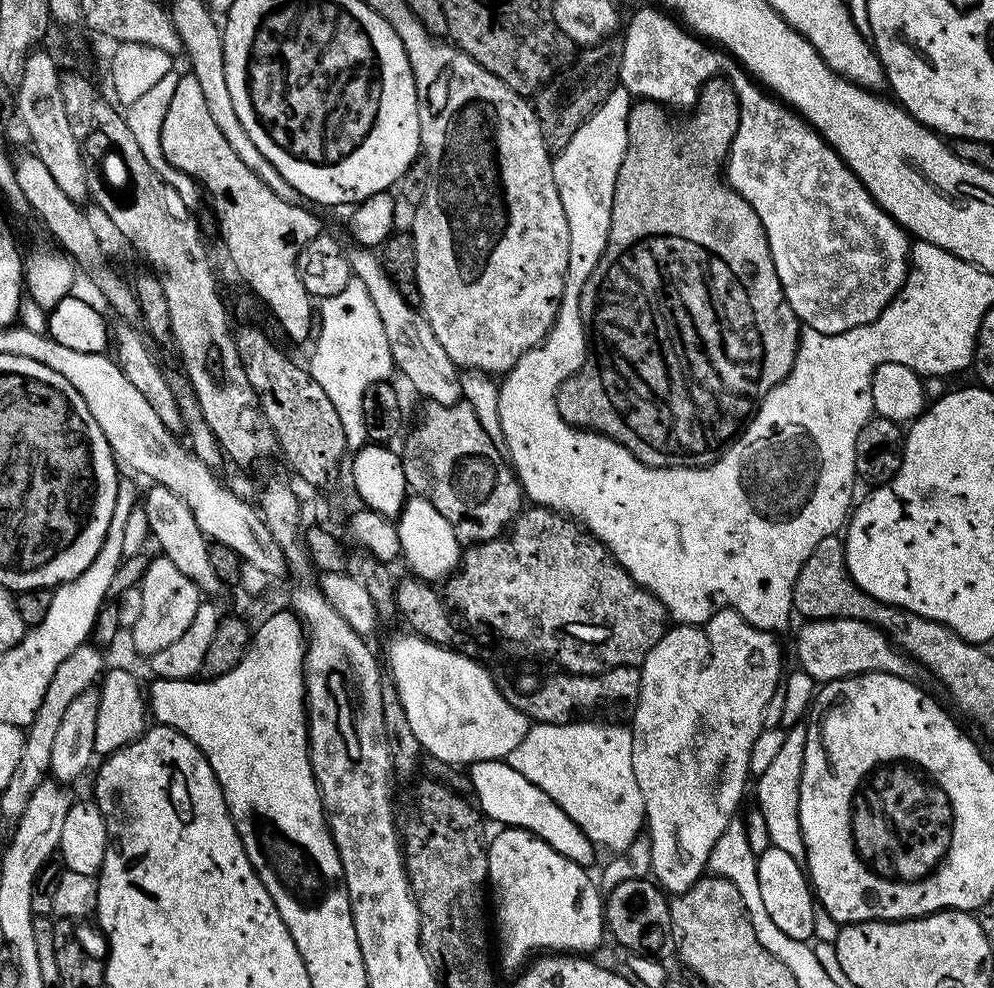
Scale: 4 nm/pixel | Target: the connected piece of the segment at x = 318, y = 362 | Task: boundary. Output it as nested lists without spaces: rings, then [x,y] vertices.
[[[353,278],[350,282],[346,282],[346,290],[338,290],[338,294],[323,297],[321,304],[324,305],[321,308],[319,305],[318,308],[316,349],[312,352],[310,371],[314,382],[318,382],[322,390],[326,390],[326,398],[334,402],[334,410],[338,410],[345,445],[355,450],[364,447],[368,440],[366,422],[362,422],[362,394],[366,394],[366,386],[379,380],[388,380],[393,375],[394,365],[390,346],[386,342],[386,330],[382,330],[382,318],[378,318],[378,310],[374,310],[374,302],[370,302],[370,294],[361,280]]]

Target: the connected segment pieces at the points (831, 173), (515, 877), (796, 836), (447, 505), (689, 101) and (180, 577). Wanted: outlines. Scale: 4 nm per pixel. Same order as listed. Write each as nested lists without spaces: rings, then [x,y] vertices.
[[[747,72],[742,76],[735,76],[730,83],[740,103],[740,121],[732,148],[728,152],[726,179],[735,192],[742,194],[742,198],[746,198],[750,206],[754,206],[754,214],[758,214],[766,230],[766,238],[770,242],[770,254],[774,258],[774,266],[782,282],[784,297],[790,302],[801,325],[818,330],[822,334],[842,334],[846,330],[854,330],[854,326],[866,326],[874,322],[882,314],[882,310],[886,310],[889,302],[898,295],[904,285],[904,279],[908,276],[910,237],[907,231],[897,224],[893,216],[884,212],[882,206],[878,206],[878,202],[868,193],[866,186],[862,186],[860,179],[845,166],[844,160],[820,137],[820,133],[812,125],[807,124],[801,116],[797,116],[787,104],[762,90],[761,85],[757,84]]]
[[[501,827],[499,831],[487,845],[488,884],[491,895],[496,895],[496,920],[500,923],[499,963],[501,960],[506,967],[520,970],[537,954],[592,954],[606,940],[606,925],[602,892],[600,896],[595,882],[588,877],[589,869],[563,857],[526,829]]]
[[[798,723],[787,729],[782,750],[778,750],[774,762],[766,766],[766,770],[755,777],[756,802],[755,807],[760,810],[766,820],[766,829],[769,834],[769,842],[784,852],[788,852],[794,859],[803,861],[805,846],[802,842],[800,819],[798,818],[798,794],[802,782],[802,762],[804,761],[804,747],[806,746],[807,727]]]
[[[428,402],[423,406],[424,413],[421,414],[416,429],[408,437],[403,437],[405,440],[402,459],[409,489],[426,502],[430,502],[430,506],[434,506],[434,510],[438,510],[438,514],[442,514],[442,518],[450,522],[454,534],[465,545],[481,544],[505,535],[512,521],[522,511],[520,481],[516,479],[516,473],[506,459],[505,453],[495,448],[489,435],[482,430],[482,425],[469,404]]]
[[[656,6],[640,8],[633,14],[624,36],[624,49],[618,59],[619,87],[625,88],[633,98],[655,100],[673,109],[691,109],[700,85],[711,79],[708,60],[712,60],[712,56],[708,56],[708,47],[703,39],[683,30],[667,11]]]
[[[160,554],[157,557],[145,570],[144,581],[139,581],[138,586],[142,590],[142,615],[130,629],[132,644],[144,658],[151,658],[158,654],[158,650],[176,641],[189,628],[190,622],[194,622],[194,614],[198,614],[198,606],[202,603],[199,586],[186,578],[186,574],[182,574],[182,570],[178,570],[178,566],[174,566],[168,556]]]

